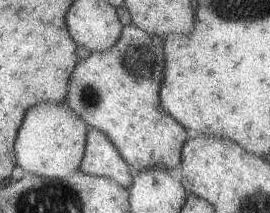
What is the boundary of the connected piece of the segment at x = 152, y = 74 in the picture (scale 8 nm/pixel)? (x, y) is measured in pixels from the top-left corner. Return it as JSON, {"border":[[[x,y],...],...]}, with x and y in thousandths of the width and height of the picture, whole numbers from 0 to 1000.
{"border":[[[456,117],[441,183],[404,235],[385,244],[333,239],[330,263],[289,282],[263,338],[248,394],[241,488],[263,526],[278,526],[322,601],[381,620],[404,667],[426,685],[441,728],[493,808],[537,789],[611,789],[633,836],[670,840],[667,704],[689,638],[678,592],[648,573],[589,488],[589,413],[604,371],[604,202],[581,169],[552,169],[493,117]]]}

